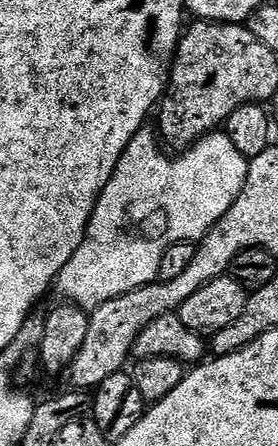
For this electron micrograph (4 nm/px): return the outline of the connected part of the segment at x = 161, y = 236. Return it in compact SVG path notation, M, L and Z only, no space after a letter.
M150 130L137 132L132 142L128 142L124 154L120 154L120 162L116 162L116 170L112 170L112 178L108 178L108 186L104 186L92 210L80 250L76 250L76 254L68 258L68 266L60 270L56 292L62 295L59 297L63 301L93 310L104 306L104 302L112 302L112 298L120 298L145 284L155 283L164 250L168 250L168 246L185 240L201 240L216 222L220 222L220 218L224 218L224 214L228 214L232 202L236 202L244 186L248 161L240 150L236 150L236 146L232 146L232 138L228 138L225 131L219 130L202 137L193 146L175 155L178 156L175 160L165 154L170 155L164 151L159 137Z

